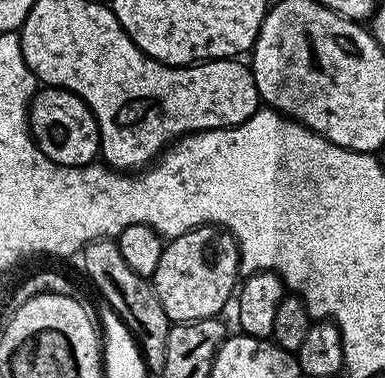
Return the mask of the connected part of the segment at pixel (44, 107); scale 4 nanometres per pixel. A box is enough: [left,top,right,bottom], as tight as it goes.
[28,86,99,168]

